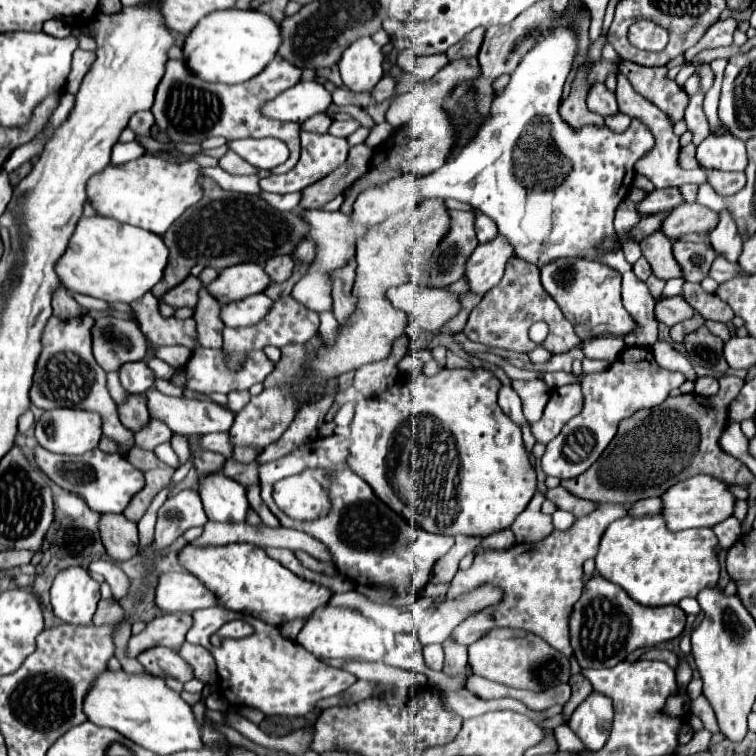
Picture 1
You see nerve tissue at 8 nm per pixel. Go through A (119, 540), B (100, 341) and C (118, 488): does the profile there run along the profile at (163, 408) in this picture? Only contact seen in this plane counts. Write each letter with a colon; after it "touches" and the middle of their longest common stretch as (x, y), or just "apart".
A: apart
B: apart
C: apart

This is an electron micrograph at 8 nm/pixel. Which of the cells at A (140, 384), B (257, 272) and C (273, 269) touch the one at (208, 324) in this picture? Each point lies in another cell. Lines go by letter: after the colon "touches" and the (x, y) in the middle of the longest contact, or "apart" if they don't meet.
A: apart
B: touches (213, 295)
C: apart

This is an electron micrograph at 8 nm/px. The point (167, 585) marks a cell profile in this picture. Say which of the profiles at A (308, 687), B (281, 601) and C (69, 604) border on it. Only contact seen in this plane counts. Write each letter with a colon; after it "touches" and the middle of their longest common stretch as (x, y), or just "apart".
A: touches (204, 608)
B: touches (203, 585)
C: apart

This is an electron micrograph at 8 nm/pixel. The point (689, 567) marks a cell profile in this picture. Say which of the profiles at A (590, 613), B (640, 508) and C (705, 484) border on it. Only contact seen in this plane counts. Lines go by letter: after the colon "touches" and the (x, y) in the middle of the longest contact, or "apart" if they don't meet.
A: touches (630, 596)
B: touches (644, 516)
C: touches (684, 529)

